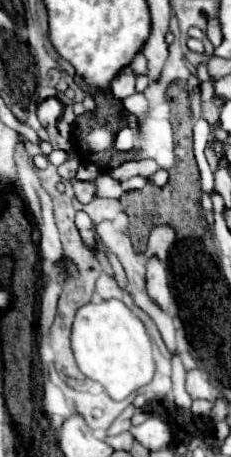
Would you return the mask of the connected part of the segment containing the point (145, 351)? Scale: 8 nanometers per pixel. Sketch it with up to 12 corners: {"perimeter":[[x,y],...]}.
{"perimeter":[[120,301],[76,311],[80,371],[122,401],[150,383],[154,347]]}

